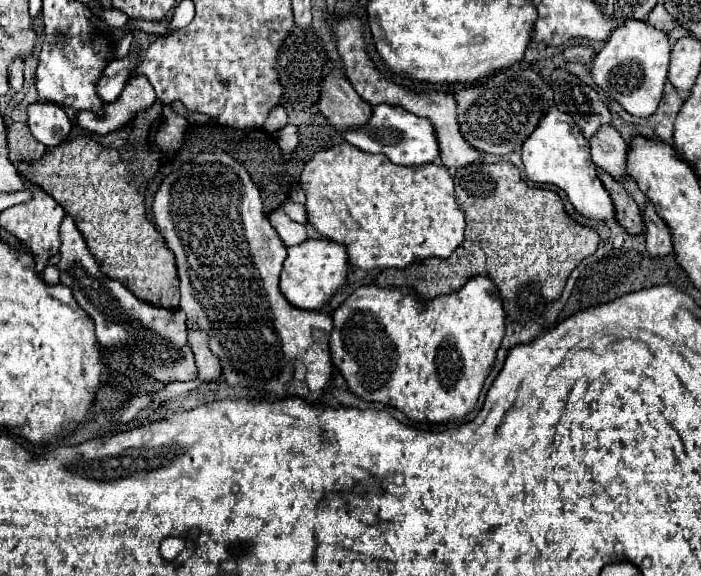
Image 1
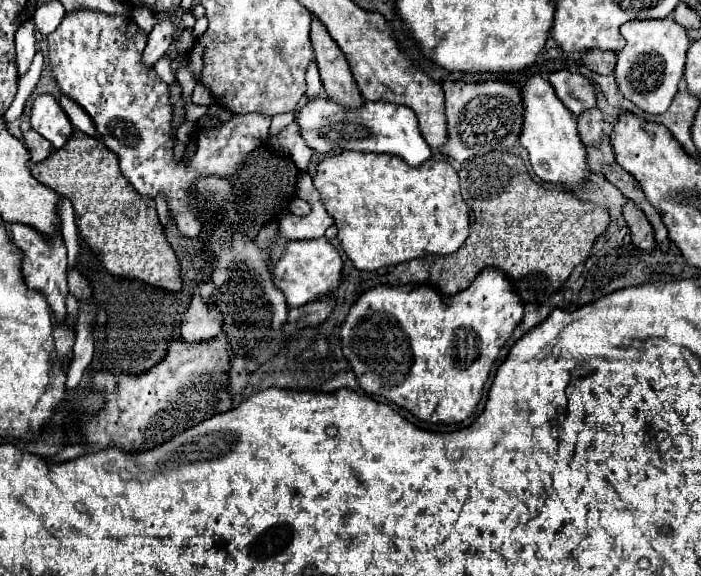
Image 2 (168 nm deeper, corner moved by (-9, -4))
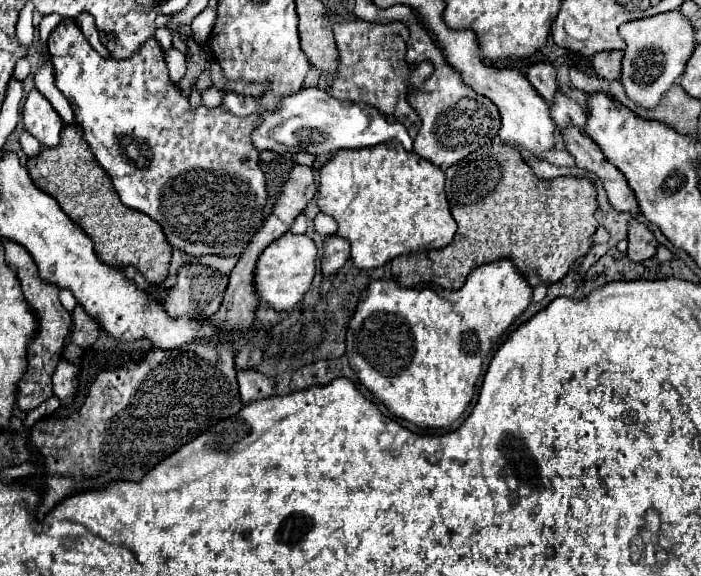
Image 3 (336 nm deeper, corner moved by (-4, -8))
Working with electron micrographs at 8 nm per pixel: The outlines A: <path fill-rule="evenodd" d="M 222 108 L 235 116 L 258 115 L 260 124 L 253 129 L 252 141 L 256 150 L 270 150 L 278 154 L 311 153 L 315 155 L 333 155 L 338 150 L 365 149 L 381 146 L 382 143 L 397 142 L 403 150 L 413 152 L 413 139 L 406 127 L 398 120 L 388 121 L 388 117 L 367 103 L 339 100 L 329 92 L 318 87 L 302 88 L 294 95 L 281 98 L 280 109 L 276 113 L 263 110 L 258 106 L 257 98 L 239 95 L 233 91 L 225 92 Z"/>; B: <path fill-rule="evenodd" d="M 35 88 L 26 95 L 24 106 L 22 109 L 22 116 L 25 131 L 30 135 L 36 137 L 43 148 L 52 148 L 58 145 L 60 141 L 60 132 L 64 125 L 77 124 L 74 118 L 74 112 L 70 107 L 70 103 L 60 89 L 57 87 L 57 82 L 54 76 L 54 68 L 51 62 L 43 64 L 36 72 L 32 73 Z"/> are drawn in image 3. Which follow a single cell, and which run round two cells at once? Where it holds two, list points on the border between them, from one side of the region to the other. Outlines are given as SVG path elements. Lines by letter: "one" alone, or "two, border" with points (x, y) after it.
A: one
B: two, border (35, 89), (49, 102), (65, 123)

